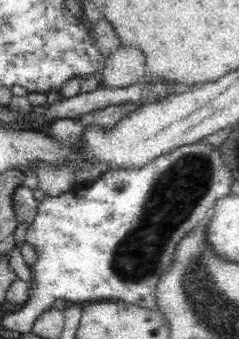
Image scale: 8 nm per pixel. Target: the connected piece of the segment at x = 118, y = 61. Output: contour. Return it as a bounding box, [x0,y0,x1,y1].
[98,46,144,89]

